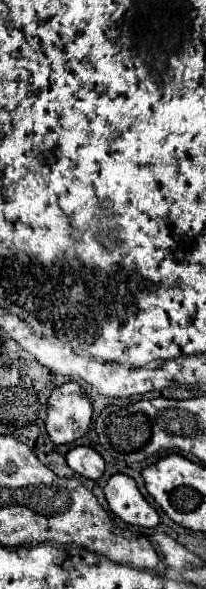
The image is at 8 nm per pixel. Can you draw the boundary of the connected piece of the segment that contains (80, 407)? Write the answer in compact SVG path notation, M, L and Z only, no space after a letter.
M76 381L56 387L48 399L46 431L56 445L72 443L80 437L78 429L88 429L92 421L92 403Z

